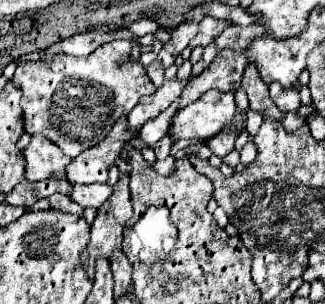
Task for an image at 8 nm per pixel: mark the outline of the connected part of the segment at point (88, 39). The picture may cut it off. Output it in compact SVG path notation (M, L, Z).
M118 30L118 32L88 32L88 34L74 34L66 40L56 42L54 46L50 46L41 56L40 61L45 61L50 56L64 52L64 54L74 54L74 56L86 56L90 54L96 46L110 42L114 38L132 38L132 34L128 30Z

